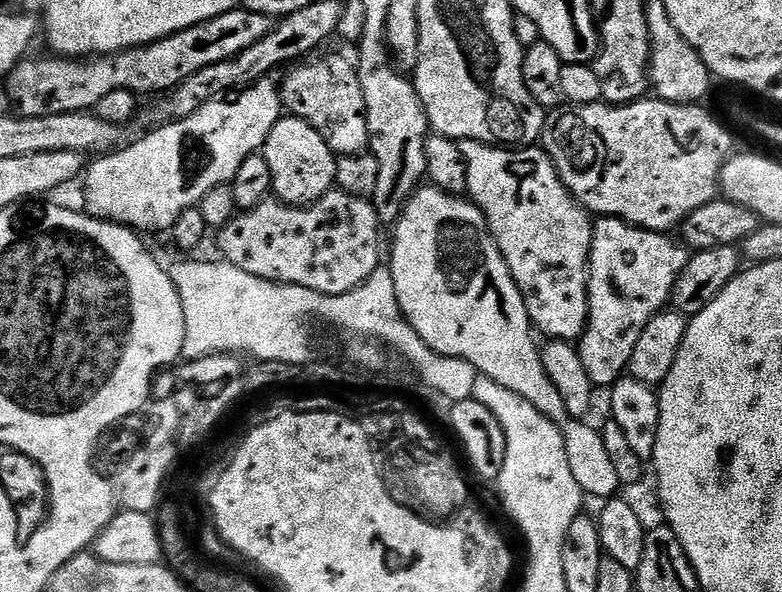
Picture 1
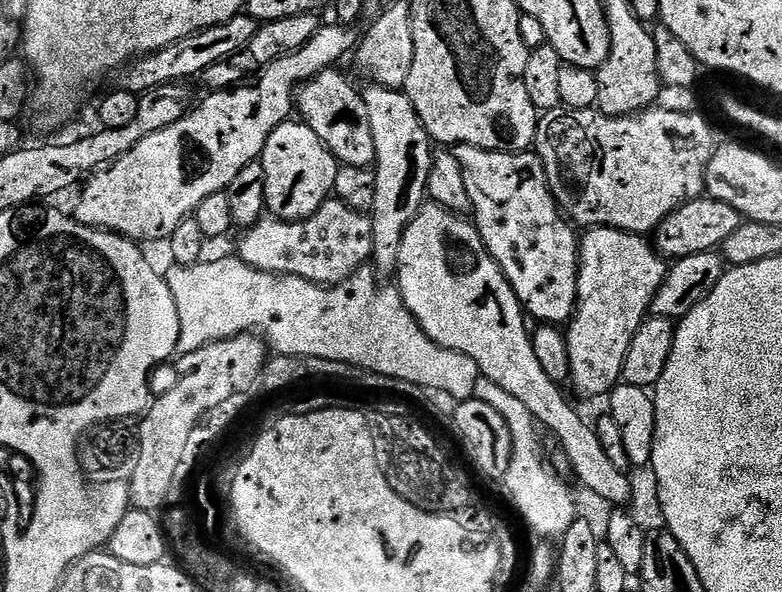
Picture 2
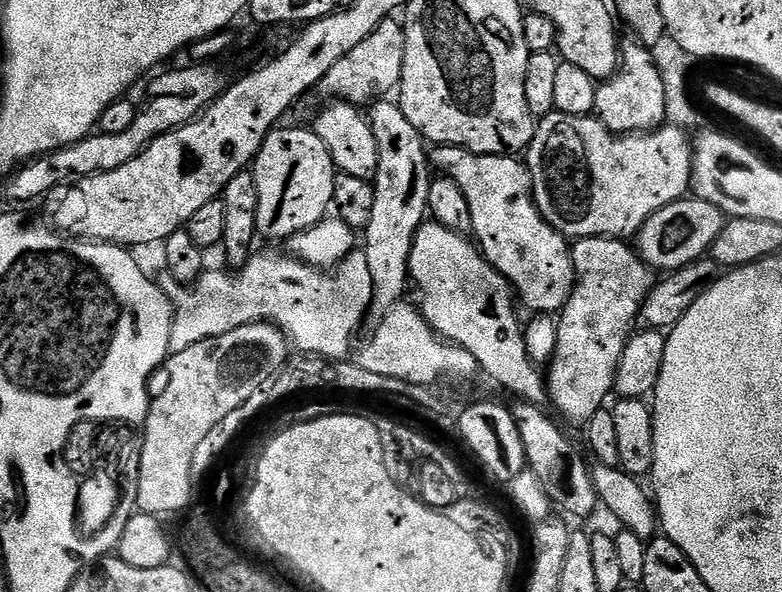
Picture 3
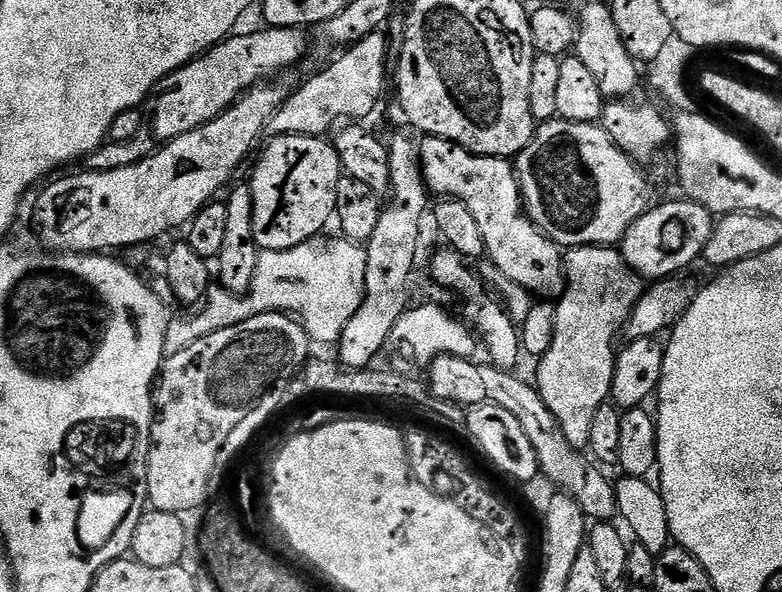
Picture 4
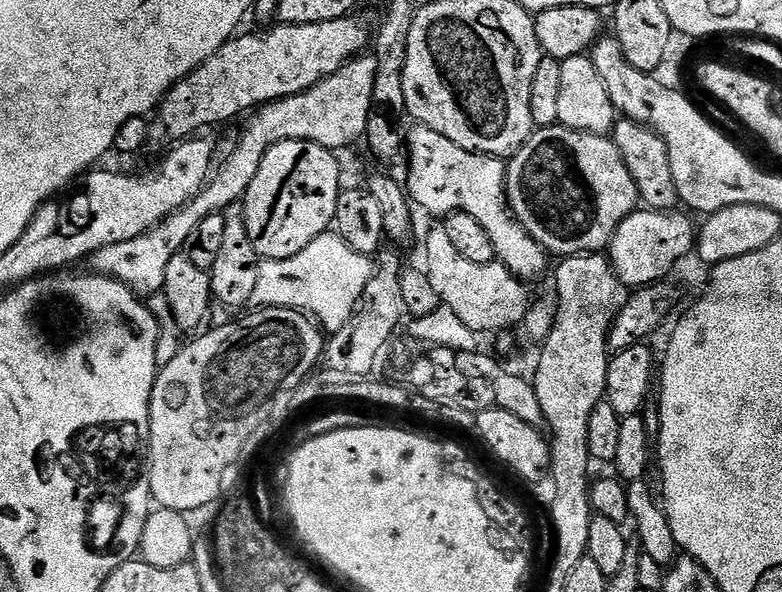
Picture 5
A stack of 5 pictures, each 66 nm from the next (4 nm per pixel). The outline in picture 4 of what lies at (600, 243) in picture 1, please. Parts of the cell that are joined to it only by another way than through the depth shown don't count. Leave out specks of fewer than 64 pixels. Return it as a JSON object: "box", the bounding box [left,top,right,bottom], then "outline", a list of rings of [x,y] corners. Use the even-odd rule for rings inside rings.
{"box":[534,244,642,450],"outline":[[[587,244],[581,248],[569,248],[563,253],[564,257],[564,293],[558,297],[558,303],[560,304],[554,308],[553,322],[553,341],[550,342],[550,348],[546,350],[544,356],[539,357],[538,363],[540,364],[536,368],[536,380],[534,379],[534,387],[539,392],[542,402],[546,404],[546,408],[550,410],[550,413],[557,419],[557,424],[562,430],[562,434],[565,435],[566,440],[570,446],[579,450],[588,448],[590,442],[590,424],[594,419],[600,407],[612,396],[612,379],[616,377],[616,362],[618,359],[618,353],[616,353],[616,335],[620,331],[625,331],[626,325],[629,323],[632,311],[634,311],[636,303],[640,300],[642,293],[642,287],[640,287],[641,281],[637,279],[631,268],[628,267],[623,256],[615,247],[605,246],[603,244]]]}

